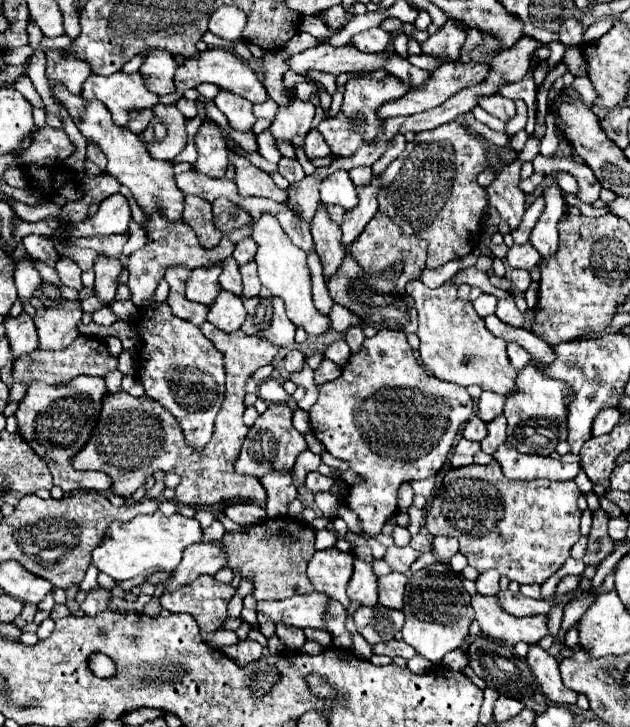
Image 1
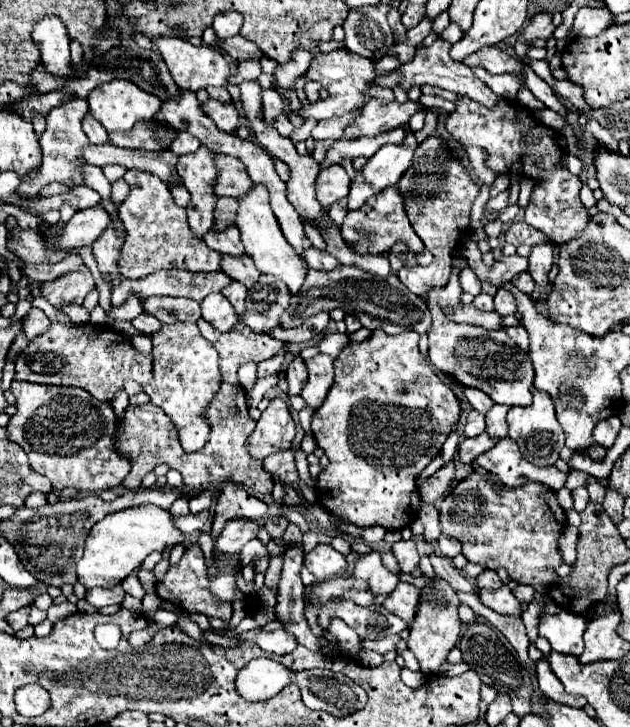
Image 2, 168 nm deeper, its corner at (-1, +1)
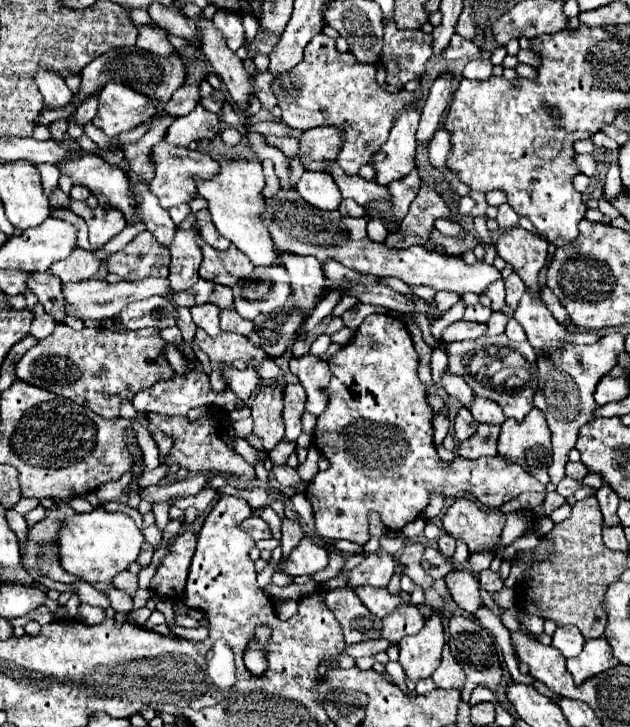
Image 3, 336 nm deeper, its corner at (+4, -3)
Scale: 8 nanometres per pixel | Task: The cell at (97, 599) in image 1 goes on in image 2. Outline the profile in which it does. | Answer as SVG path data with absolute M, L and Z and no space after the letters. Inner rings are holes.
M93 587L87 591L85 601L97 609L107 607L107 605L119 605L123 601L123 587L113 587L113 589L103 589L103 587Z

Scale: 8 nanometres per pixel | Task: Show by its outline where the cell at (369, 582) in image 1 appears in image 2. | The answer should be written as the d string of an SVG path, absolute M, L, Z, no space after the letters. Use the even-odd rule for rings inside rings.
M375 551L371 555L361 555L355 561L353 577L355 579L365 579L369 583L369 589L373 591L375 597L389 595L395 589L395 585L399 583L399 579L389 569L383 567L381 555L375 553Z

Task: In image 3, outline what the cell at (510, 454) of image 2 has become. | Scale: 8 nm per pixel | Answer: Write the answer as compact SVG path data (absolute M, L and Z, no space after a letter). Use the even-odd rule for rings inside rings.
M368 315L368 317L362 321L362 325L356 329L352 341L350 341L348 345L344 345L334 357L330 357L328 365L330 365L330 371L332 371L332 381L330 381L330 385L328 385L328 397L330 397L330 401L328 401L326 411L318 417L318 425L316 425L316 431L314 431L312 437L314 437L314 443L316 443L318 451L330 461L330 467L328 467L326 471L316 473L314 479L312 479L312 481L308 483L308 487L306 487L306 499L312 503L312 509L314 509L316 535L318 535L324 543L332 545L332 543L338 541L338 539L348 539L348 541L354 541L354 543L358 543L360 547L364 547L364 545L368 543L368 539L370 539L370 533L368 533L368 513L370 513L370 511L380 513L382 523L386 525L386 529L390 529L390 531L400 531L404 525L408 525L410 521L414 521L416 517L422 515L422 511L424 511L424 509L428 507L428 503L430 503L430 495L432 495L432 493L440 493L440 495L446 497L446 499L450 499L450 497L460 497L460 495L472 495L484 509L498 509L498 507L502 507L504 503L508 503L510 499L518 497L518 495L524 493L524 491L544 491L544 489L546 489L540 481L536 481L532 475L528 475L522 467L508 465L500 455L494 457L480 457L480 459L476 460L456 457L456 459L450 461L450 463L446 463L446 461L442 461L442 459L438 457L436 447L434 447L434 439L432 439L432 435L434 435L434 431L432 431L432 417L434 417L434 413L432 413L432 409L430 409L428 403L426 403L426 387L420 383L418 371L416 371L416 369L418 369L418 353L416 353L416 349L414 349L414 343L412 343L410 333L408 333L408 329L406 329L406 325L404 325L402 319L390 317L390 315Z

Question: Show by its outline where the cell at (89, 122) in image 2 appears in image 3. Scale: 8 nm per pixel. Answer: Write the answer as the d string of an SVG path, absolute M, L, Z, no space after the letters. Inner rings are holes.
M98 97L84 99L84 103L76 109L76 121L80 125L86 125L88 121L92 121L94 115L96 115L96 107L98 107Z

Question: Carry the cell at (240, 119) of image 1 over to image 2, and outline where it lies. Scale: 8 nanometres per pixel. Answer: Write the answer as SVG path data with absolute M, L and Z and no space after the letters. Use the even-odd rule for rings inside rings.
M209 99L205 105L203 105L203 111L215 121L215 125L225 131L225 133L235 133L235 129L239 127L239 121L241 121L241 113L239 109L233 105L233 101L227 101L227 103L221 103L217 99Z

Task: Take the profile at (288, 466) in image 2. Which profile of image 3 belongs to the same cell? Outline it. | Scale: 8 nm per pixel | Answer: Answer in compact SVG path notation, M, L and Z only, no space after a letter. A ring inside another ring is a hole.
M282 439L282 441L268 453L268 457L270 457L270 461L272 461L274 465L286 465L286 461L288 461L288 457L294 453L294 449L296 449L296 443L292 443L292 441L288 441L288 439Z

